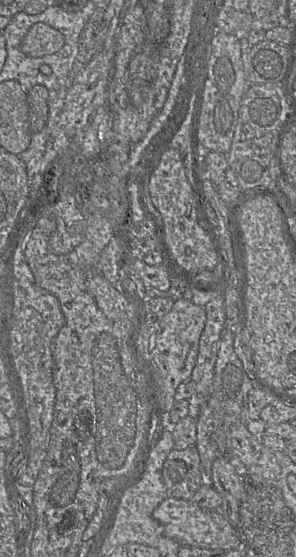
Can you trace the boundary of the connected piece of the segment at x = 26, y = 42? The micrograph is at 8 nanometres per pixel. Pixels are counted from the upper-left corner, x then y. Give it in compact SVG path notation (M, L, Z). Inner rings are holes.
M42 22L35 23L24 36L20 49L29 57L43 57L58 52L65 43L64 35Z

